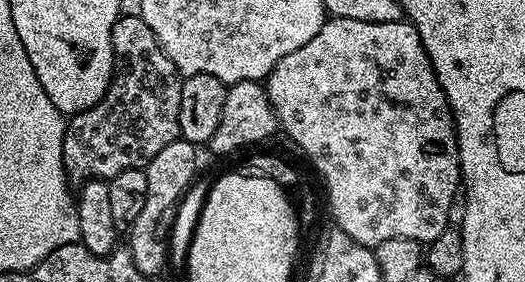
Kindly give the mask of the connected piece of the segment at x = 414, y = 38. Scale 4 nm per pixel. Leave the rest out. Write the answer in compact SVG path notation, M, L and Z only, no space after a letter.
M337 16L325 19L322 30L318 30L318 34L314 34L306 46L298 46L294 54L286 54L286 58L274 66L272 73L266 77L266 87L282 132L304 151L305 158L324 179L324 188L328 191L328 208L336 219L335 227L350 234L354 242L374 250L386 242L386 238L414 238L419 244L427 246L431 240L438 238L438 234L442 234L442 230L449 228L450 202L454 192L462 188L456 124L452 120L452 108L448 105L446 94L434 74L434 66L422 46L422 38L413 24L403 19L394 22L358 22L354 18Z

